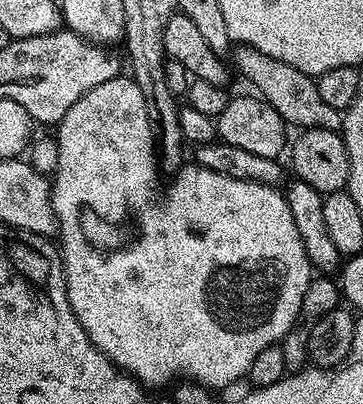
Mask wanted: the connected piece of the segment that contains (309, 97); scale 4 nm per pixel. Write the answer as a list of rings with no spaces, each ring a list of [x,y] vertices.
[[[240,47],[235,50],[236,67],[241,75],[253,85],[255,92],[282,115],[285,126],[297,125],[297,130],[306,129],[335,129],[339,130],[342,125],[341,110],[329,107],[318,96],[318,87],[315,80],[307,73],[298,71],[298,67],[290,67],[270,55],[262,55],[257,49]]]

